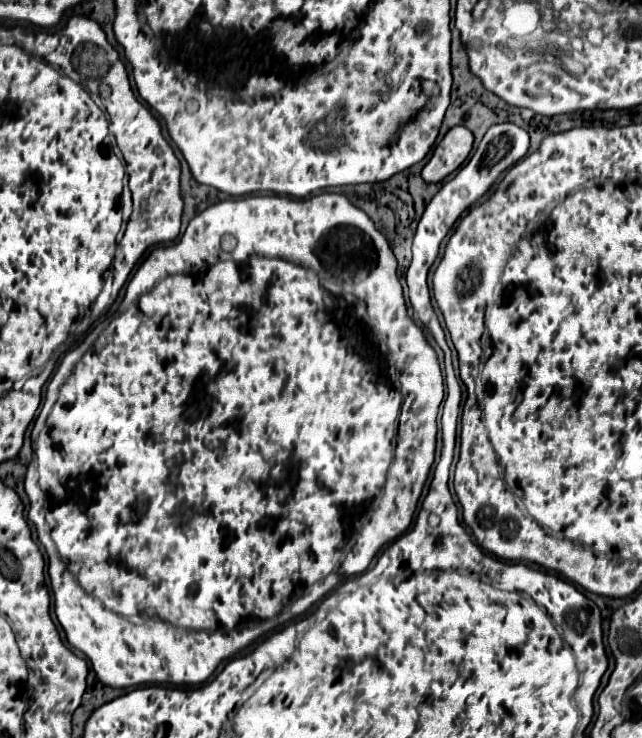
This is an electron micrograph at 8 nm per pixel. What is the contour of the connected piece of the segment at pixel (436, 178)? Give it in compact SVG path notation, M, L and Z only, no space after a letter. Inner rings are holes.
M453 126L445 138L437 144L431 160L423 168L421 176L427 182L441 182L453 174L469 156L473 148L473 134L465 126Z

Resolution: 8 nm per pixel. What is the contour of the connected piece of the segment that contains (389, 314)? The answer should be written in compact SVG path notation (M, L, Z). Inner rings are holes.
M327 192L305 200L276 194L249 196L209 206L189 222L179 242L153 248L137 268L123 304L107 328L83 348L69 378L61 384L57 404L37 440L39 494L29 496L29 520L35 524L39 542L49 556L55 616L65 630L67 642L89 658L97 678L111 688L139 686L139 682L203 684L223 660L269 632L269 628L247 626L251 620L271 620L283 606L301 596L303 612L309 610L337 584L365 572L377 552L411 526L413 514L407 514L407 482L395 482L387 470L397 458L411 458L411 470L419 470L419 486L425 486L435 460L435 420L441 400L443 376L437 354L407 314L407 302L397 278L397 260L389 242L345 194ZM225 234L237 238L233 252L223 252L221 248ZM325 280L337 286L343 284L341 292L333 294L323 286ZM335 568L337 576L329 576Z

